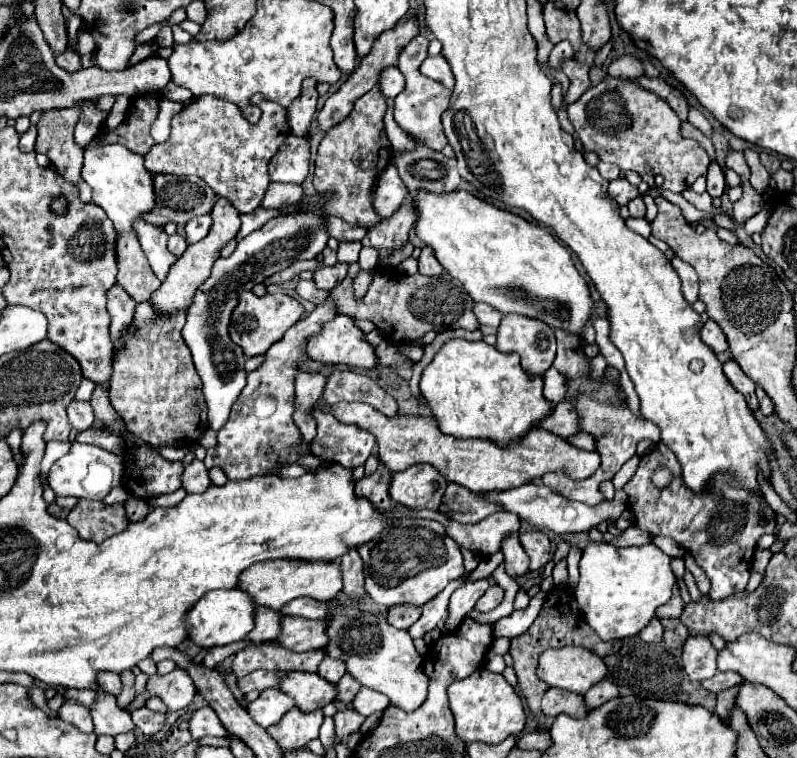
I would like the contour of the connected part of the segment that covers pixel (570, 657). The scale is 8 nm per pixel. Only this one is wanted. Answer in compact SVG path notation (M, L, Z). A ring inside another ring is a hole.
M586 647L550 649L540 655L538 677L550 687L560 687L584 695L606 675L608 667L604 659Z

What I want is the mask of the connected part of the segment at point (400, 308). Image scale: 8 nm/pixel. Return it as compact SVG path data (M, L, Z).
M352 263L346 279L330 291L330 299L336 303L336 313L344 313L356 319L372 321L380 331L392 335L398 341L414 341L428 331L442 331L450 327L462 327L476 331L480 327L478 319L472 313L472 299L464 291L462 283L452 279L448 273L440 277L426 275L404 275L394 267L378 267L374 271L372 283L362 299L354 297L354 279L360 273L360 265Z

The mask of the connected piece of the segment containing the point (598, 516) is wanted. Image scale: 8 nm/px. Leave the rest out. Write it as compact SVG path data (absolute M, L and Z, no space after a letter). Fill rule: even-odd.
M528 483L510 491L500 491L500 493L486 493L486 497L494 503L500 503L506 511L516 513L520 519L524 519L526 523L538 527L538 529L550 529L554 533L566 535L566 533L582 533L582 531L590 531L592 527L600 525L600 523L608 523L608 531L612 535L618 535L620 532L616 529L616 519L624 513L624 505L628 505L626 493L622 489L616 491L612 501L602 501L598 505L586 505L580 501L572 501L568 497L562 497L560 493L552 491L550 487L542 485L542 483Z

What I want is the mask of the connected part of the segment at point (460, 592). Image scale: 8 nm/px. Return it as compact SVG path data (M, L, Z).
M480 579L480 581L464 583L460 589L456 589L448 603L448 621L444 625L444 631L454 631L462 623L462 619L474 609L476 601L484 595L488 587L490 587L488 581Z

